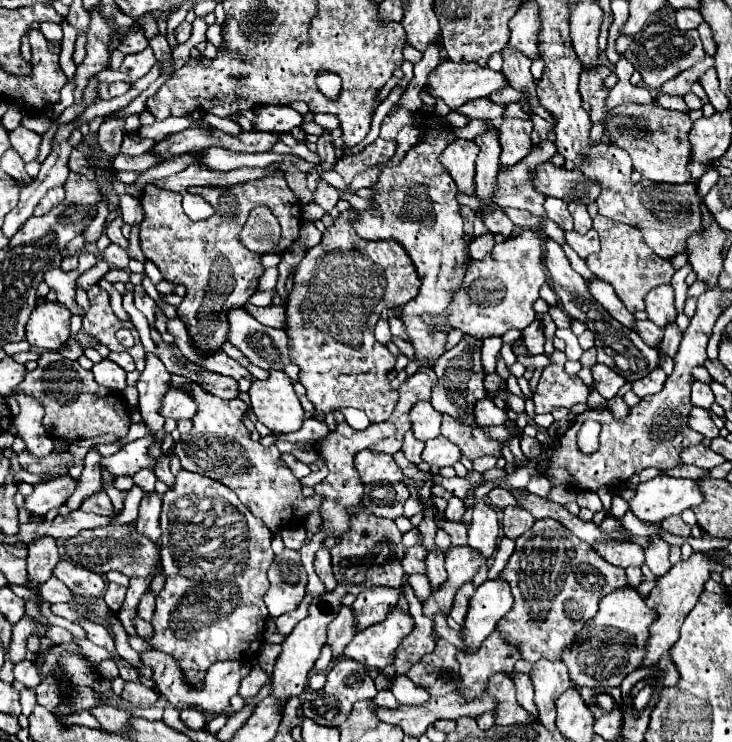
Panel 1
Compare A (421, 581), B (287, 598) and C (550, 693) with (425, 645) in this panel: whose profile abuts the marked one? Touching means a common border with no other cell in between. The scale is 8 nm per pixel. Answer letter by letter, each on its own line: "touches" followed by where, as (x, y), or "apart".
A: touches (413, 591)
B: apart
C: apart

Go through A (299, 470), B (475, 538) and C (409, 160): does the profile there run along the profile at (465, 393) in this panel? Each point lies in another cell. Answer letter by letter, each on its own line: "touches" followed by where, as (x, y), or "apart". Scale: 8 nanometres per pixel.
A: apart
B: apart
C: touches (437, 359)

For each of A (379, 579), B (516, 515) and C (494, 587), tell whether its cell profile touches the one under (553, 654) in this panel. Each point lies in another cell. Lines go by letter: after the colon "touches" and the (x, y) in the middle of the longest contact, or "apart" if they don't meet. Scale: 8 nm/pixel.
A: apart
B: touches (526, 531)
C: touches (512, 598)

